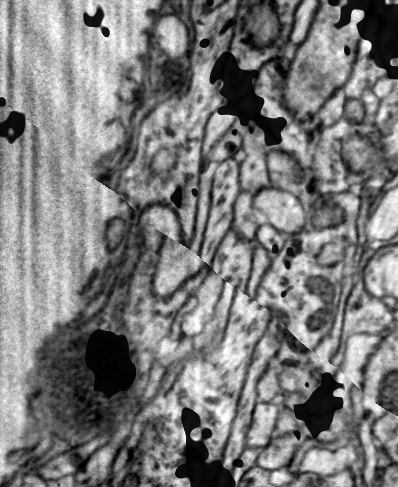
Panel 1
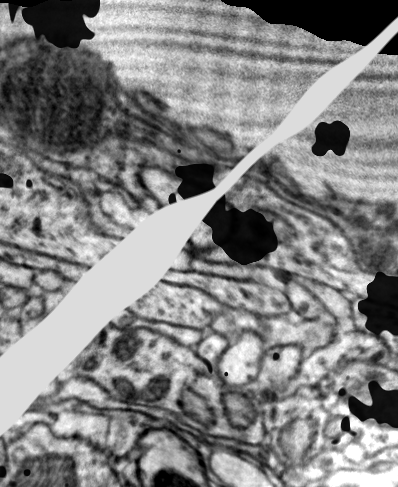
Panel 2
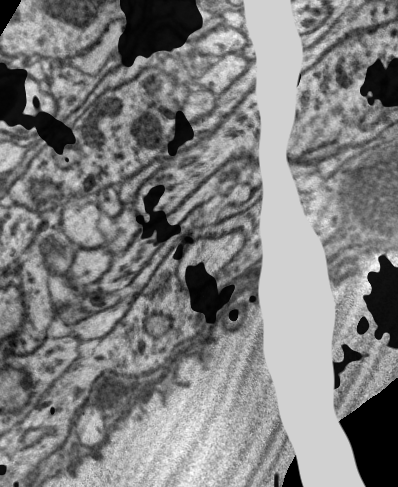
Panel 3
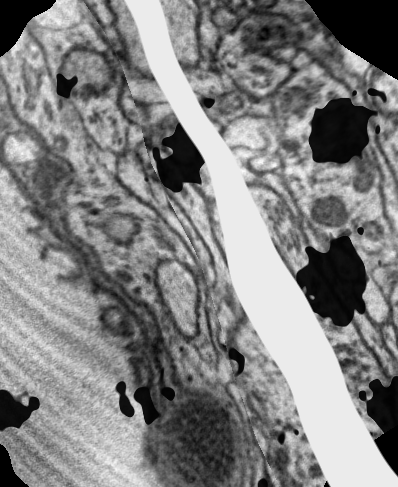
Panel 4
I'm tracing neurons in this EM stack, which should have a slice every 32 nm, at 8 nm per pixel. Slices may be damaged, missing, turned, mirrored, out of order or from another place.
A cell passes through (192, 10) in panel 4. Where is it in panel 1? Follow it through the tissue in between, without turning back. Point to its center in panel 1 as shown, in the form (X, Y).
(325, 61)

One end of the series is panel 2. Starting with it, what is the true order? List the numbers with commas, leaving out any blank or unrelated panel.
2, 1, 3, 4

